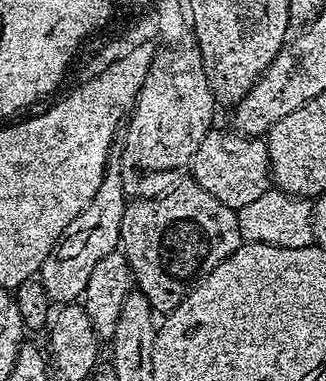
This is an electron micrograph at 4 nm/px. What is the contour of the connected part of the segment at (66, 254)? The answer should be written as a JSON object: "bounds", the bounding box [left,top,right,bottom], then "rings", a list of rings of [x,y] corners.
{"bounds":[38,160,130,303],"rings":[[[109,160],[94,199],[90,199],[90,207],[66,227],[64,236],[50,251],[48,258],[42,263],[38,279],[46,287],[48,300],[53,303],[76,303],[81,300],[86,291],[86,282],[94,271],[98,259],[106,259],[106,255],[117,252],[120,244],[120,228],[122,215],[130,204],[124,196],[122,175],[119,160]]]}

